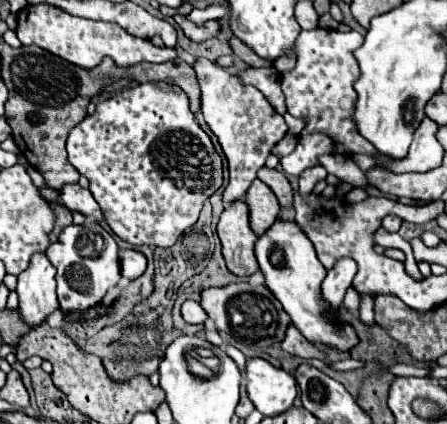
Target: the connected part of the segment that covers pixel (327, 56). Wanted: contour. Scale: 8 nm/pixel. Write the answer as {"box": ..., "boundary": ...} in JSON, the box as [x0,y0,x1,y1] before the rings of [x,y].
{"box":[281,29,393,175],"boundary":[[[313,29],[301,31],[295,41],[297,65],[291,71],[281,73],[281,89],[287,103],[287,113],[297,119],[305,119],[305,129],[299,133],[297,147],[293,153],[281,157],[281,167],[287,175],[301,175],[305,169],[319,165],[321,155],[359,155],[365,153],[369,157],[381,161],[393,161],[393,157],[385,157],[357,133],[357,125],[353,121],[353,109],[357,103],[357,91],[353,89],[361,69],[353,57],[353,51],[363,45],[363,35],[357,31],[341,33],[331,29]]]}

